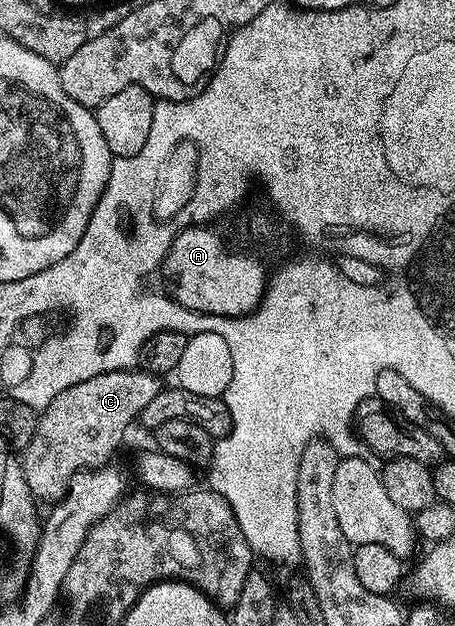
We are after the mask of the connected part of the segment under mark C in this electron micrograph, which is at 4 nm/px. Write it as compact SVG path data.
M117 369L108 371L104 375L96 375L92 379L84 379L84 383L78 383L56 395L52 403L48 403L46 409L41 410L36 427L36 435L28 443L21 458L22 474L30 492L41 502L50 501L57 503L66 496L70 480L83 469L98 469L111 460L110 457L122 445L126 437L126 428L135 424L141 411L147 406L157 393L164 388L163 382L155 374L146 373L143 369Z

